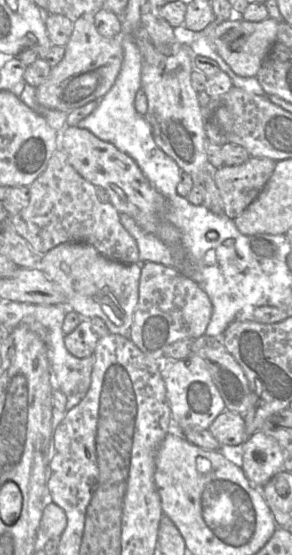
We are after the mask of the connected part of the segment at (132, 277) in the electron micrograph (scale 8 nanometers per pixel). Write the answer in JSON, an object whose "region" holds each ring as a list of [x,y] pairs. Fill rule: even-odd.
{"region":[[[65,242],[50,249],[40,257],[38,268],[52,280],[65,295],[65,303],[79,315],[92,318],[98,316],[104,320],[109,332],[129,337],[134,312],[139,300],[140,263],[121,263],[102,255],[92,245],[81,242]]]}

